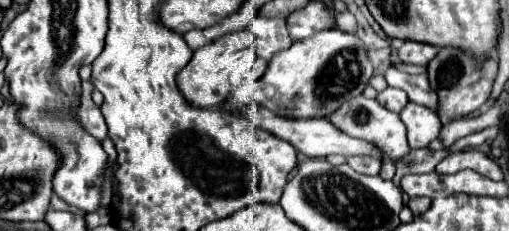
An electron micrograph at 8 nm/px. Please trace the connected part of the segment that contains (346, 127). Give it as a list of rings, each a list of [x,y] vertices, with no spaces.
[[[364,95],[352,97],[352,101],[346,101],[344,105],[340,105],[340,109],[336,109],[336,113],[328,115],[326,119],[334,127],[338,127],[342,133],[376,145],[380,149],[380,153],[390,161],[398,161],[400,157],[406,157],[410,153],[410,145],[406,141],[406,125],[400,121],[398,113],[388,111],[376,99],[366,99]]]

